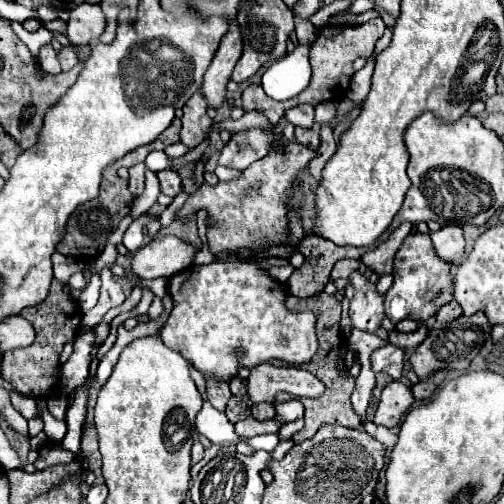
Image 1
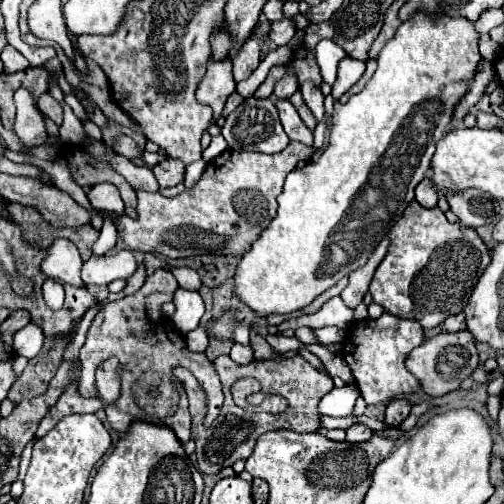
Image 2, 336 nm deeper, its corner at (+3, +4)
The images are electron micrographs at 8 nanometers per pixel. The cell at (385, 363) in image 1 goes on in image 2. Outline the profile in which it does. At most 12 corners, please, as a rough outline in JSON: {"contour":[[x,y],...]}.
{"contour":[[414,319],[352,321],[342,355],[366,403],[418,391]]}

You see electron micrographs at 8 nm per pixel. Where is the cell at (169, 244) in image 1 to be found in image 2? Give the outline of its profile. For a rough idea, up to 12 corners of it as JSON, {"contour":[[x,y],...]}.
{"contour":[[130,249],[92,255],[86,285],[128,281],[138,269]]}

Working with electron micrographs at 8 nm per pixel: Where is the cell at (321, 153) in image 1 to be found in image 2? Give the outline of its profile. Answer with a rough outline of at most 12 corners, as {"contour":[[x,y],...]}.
{"contour":[[304,83],[302,97],[316,121],[326,115],[324,95],[316,85]]}

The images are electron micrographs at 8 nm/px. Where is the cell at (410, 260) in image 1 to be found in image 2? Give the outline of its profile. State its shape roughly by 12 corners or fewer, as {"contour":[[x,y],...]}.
{"contour":[[412,201],[370,293],[432,329],[464,311],[490,251]]}

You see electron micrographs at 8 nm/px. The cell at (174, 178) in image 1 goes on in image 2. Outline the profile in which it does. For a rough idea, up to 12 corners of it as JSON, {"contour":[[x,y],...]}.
{"contour":[[164,159],[152,171],[160,187],[184,179],[184,163]]}

